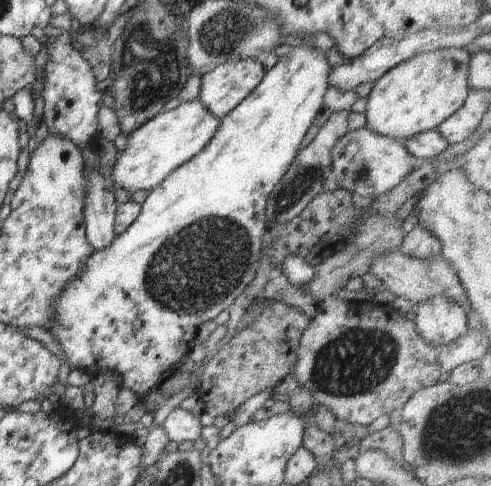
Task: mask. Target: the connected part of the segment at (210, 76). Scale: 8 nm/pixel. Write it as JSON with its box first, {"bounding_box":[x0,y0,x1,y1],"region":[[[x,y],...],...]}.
{"bounding_box":[199,60,266,118],"region":[[[261,60],[228,61],[206,70],[199,96],[204,108],[216,118],[230,114],[262,82],[266,68]]]}

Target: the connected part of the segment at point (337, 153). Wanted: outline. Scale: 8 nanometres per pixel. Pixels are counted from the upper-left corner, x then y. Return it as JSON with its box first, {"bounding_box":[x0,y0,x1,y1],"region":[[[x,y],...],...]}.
{"bounding_box":[330,126,420,198],"region":[[[366,126],[344,134],[340,141],[334,144],[330,154],[332,158],[332,174],[340,188],[356,192],[362,198],[378,198],[384,192],[398,186],[412,168],[420,164],[399,141],[390,136],[380,136],[370,132]]]}

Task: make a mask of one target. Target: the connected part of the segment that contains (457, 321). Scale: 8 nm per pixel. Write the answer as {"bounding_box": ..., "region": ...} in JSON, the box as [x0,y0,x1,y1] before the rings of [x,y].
{"bounding_box":[416,296,469,347],"region":[[[434,296],[417,304],[416,325],[424,342],[435,347],[450,344],[469,331],[468,311],[446,296]]]}

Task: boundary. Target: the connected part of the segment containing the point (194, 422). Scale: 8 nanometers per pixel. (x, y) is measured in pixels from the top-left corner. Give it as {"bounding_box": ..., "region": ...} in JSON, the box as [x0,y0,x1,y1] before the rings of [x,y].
{"bounding_box":[162,407,203,443],"region":[[[179,407],[166,416],[162,428],[170,440],[180,443],[184,440],[195,442],[200,438],[203,426],[198,417]]]}

